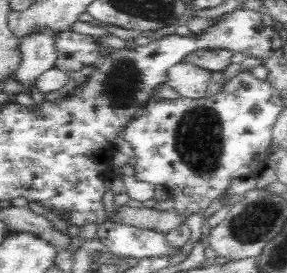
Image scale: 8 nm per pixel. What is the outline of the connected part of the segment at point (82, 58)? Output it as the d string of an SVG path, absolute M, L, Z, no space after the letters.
M60 31L56 35L58 59L54 68L64 72L85 71L102 57L94 37L77 32Z

